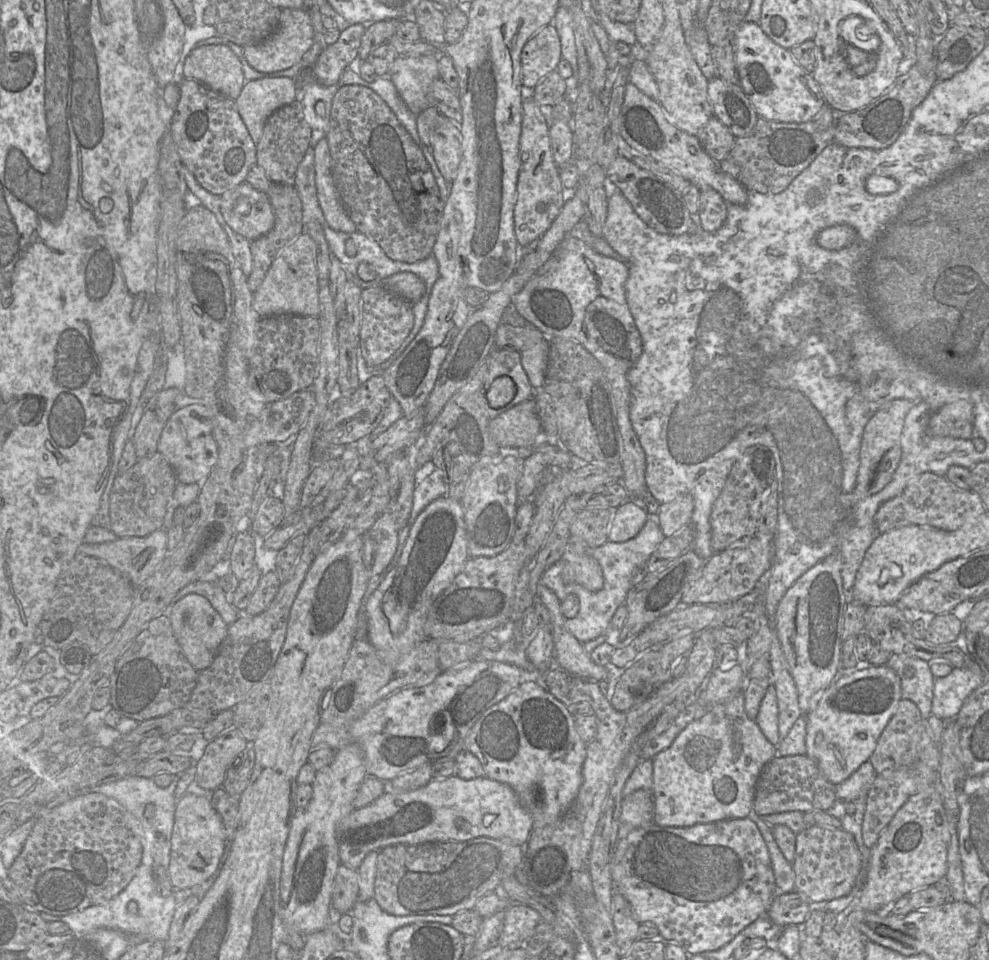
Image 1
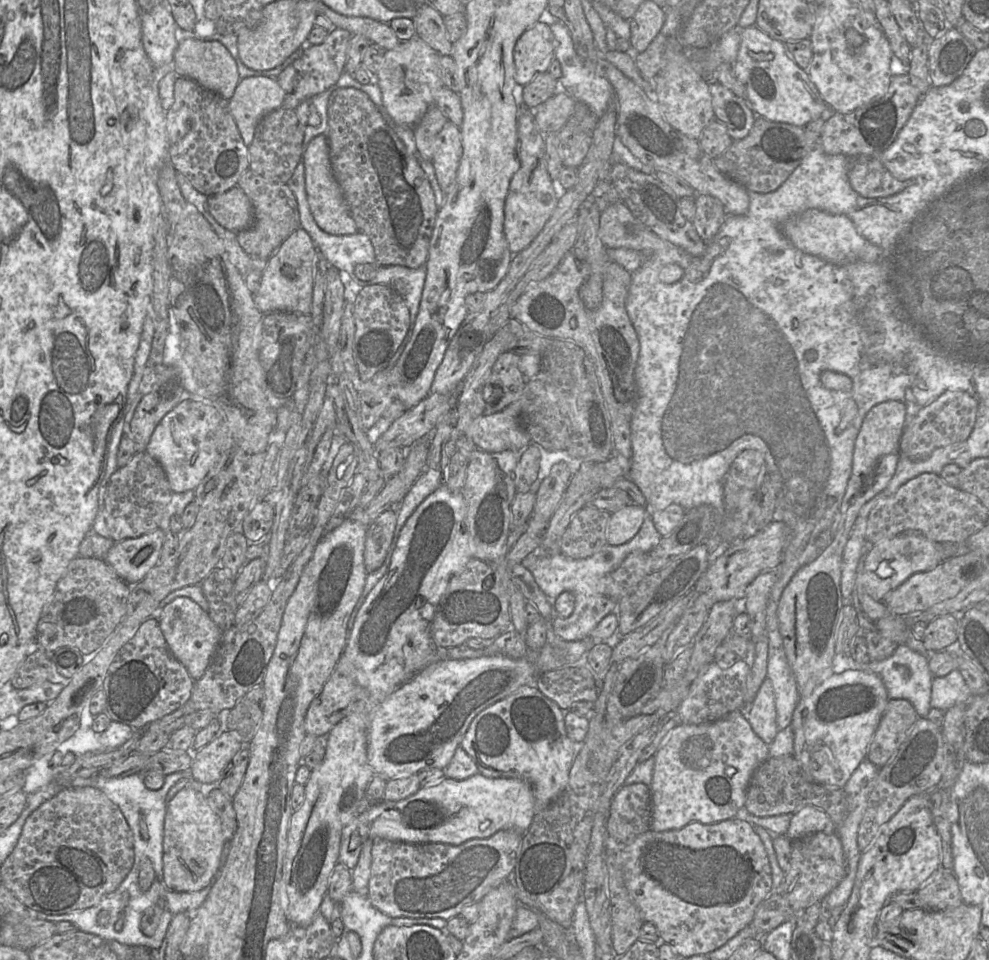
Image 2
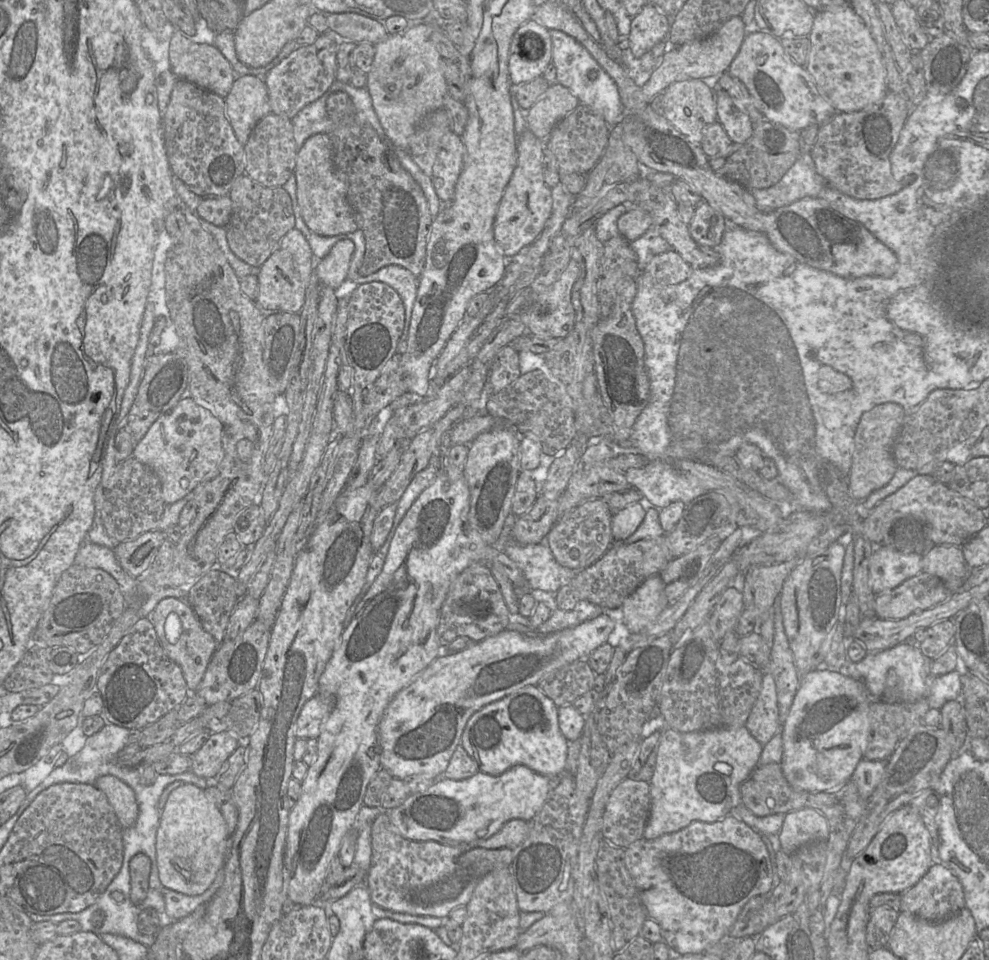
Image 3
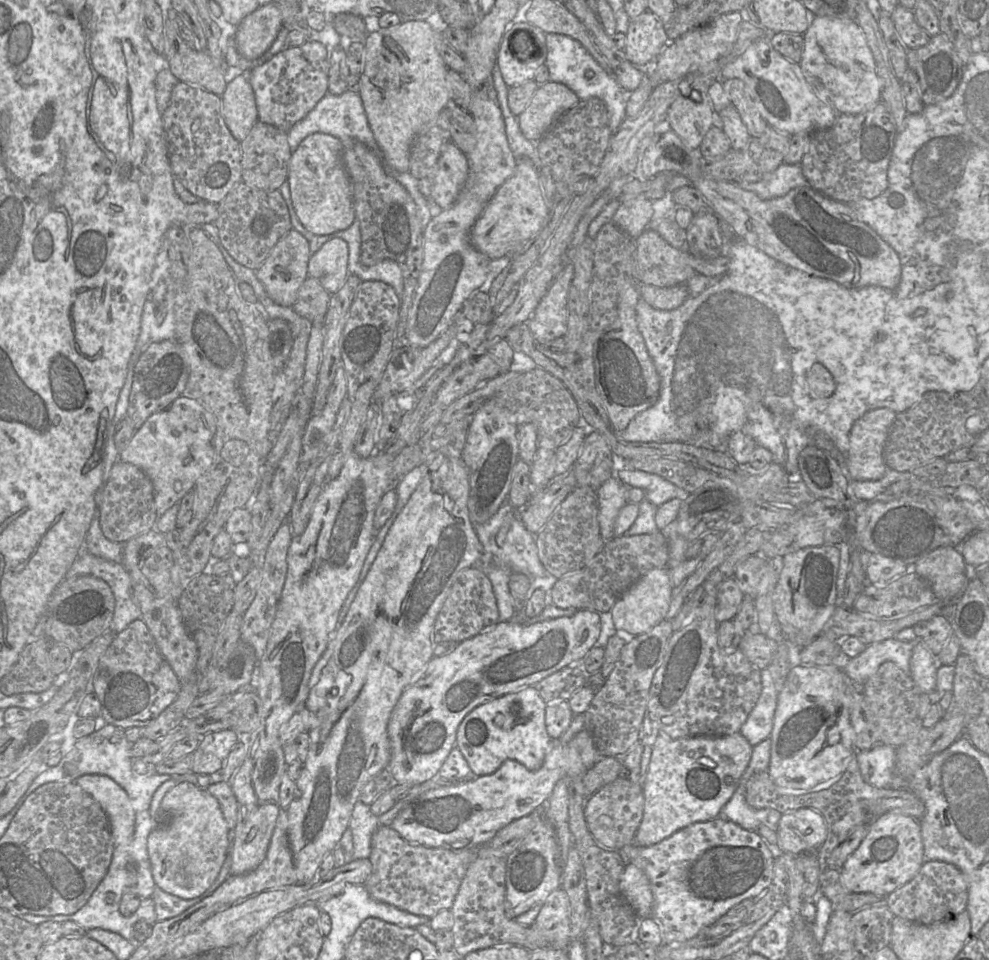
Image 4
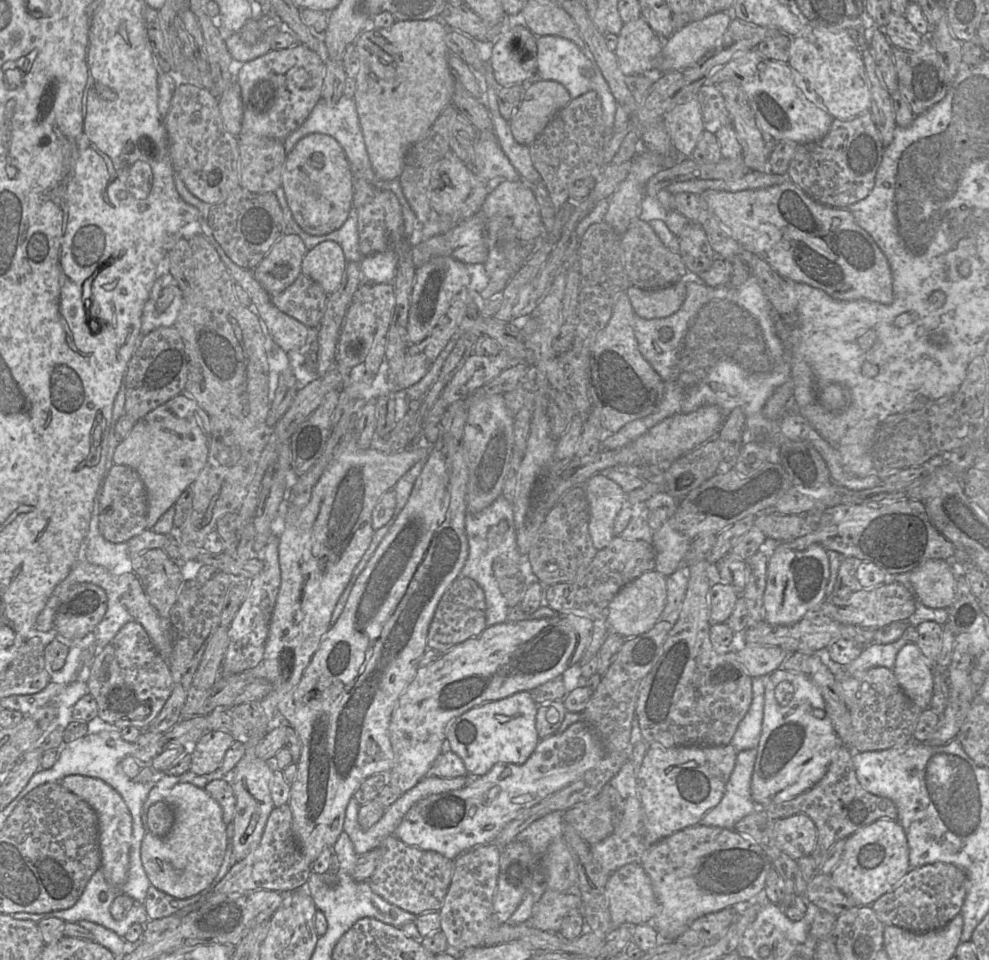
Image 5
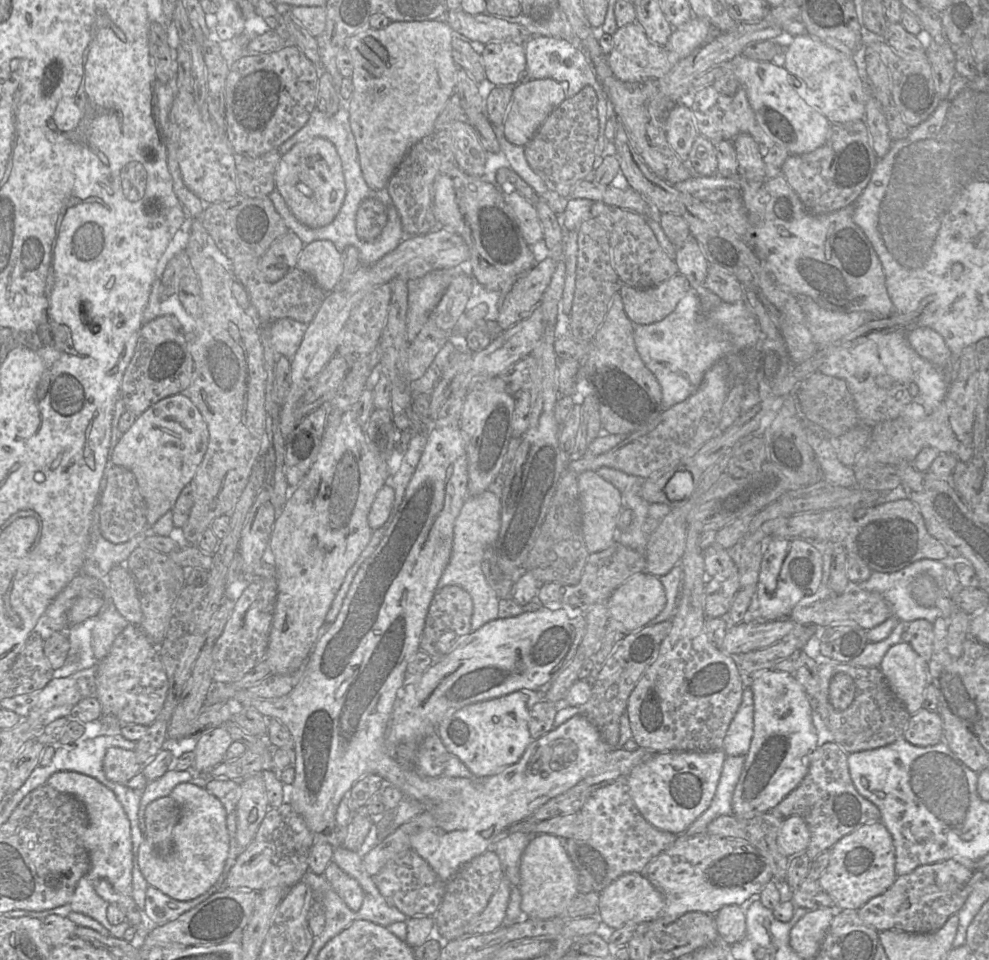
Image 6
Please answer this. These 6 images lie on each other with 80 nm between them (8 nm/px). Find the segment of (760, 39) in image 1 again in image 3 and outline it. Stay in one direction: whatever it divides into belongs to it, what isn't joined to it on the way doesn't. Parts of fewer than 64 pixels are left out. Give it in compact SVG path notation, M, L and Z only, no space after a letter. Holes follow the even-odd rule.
M757 30L745 34L743 43L727 72L747 88L754 106L763 117L793 131L822 125L837 111L824 98L808 71L785 52L779 39Z

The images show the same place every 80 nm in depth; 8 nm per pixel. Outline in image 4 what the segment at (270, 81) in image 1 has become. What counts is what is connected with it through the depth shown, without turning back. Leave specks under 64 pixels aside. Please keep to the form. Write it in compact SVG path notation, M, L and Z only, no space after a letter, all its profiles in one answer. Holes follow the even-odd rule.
M247 74L231 76L221 101L221 113L228 129L237 141L243 141L258 121L255 96Z

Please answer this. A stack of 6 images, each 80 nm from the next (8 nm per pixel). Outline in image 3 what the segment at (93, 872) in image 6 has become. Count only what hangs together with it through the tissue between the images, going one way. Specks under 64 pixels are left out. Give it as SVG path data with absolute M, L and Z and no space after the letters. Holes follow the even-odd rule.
M112 775L100 776L94 786L102 791L123 829L131 827L138 816L138 805L133 790Z

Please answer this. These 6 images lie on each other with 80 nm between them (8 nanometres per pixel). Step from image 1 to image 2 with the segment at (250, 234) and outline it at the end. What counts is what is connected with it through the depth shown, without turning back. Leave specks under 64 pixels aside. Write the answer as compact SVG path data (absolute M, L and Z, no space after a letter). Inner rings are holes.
M238 186L209 196L207 211L218 224L236 233L250 227L254 217L250 199Z

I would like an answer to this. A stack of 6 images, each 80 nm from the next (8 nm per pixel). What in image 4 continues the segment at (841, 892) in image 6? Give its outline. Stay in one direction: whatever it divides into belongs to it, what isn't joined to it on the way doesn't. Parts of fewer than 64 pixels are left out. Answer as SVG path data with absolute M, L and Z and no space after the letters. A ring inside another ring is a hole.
M887 813L870 825L866 837L842 865L841 884L851 893L888 896L912 880L925 861L919 820L897 813Z

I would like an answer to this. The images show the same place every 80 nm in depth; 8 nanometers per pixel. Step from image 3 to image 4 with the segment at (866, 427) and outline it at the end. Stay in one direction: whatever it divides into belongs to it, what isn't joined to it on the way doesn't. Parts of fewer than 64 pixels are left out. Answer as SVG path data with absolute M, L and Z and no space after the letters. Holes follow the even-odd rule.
M888 408L867 412L850 431L846 454L848 475L853 481L881 479L888 467L884 461L884 446L896 413Z

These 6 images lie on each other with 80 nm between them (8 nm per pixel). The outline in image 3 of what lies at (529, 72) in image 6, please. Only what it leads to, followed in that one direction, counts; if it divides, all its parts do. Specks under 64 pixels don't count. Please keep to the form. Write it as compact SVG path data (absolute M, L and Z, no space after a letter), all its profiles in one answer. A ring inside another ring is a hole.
M549 30L552 39L552 63L556 67L557 83L568 88L584 104L602 115L609 127L613 128L623 118L624 108L618 87L603 70L587 49L575 38L560 31Z

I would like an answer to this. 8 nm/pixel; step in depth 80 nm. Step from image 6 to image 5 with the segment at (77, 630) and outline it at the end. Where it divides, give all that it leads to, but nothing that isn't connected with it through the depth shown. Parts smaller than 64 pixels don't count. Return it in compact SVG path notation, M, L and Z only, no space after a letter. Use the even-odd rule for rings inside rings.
M91 632L82 639L67 642L67 646L69 647L69 653L66 658L66 662L61 670L50 672L51 682L64 685L69 685L74 681L88 682L91 668L89 658L94 659L94 657L96 656L94 634Z

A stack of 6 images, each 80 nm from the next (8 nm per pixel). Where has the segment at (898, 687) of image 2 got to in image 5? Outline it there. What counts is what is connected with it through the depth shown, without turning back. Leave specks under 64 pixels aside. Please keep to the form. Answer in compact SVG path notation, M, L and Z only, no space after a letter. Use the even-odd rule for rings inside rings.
M903 636L888 644L869 644L858 658L845 667L846 671L853 674L875 667L893 669L898 652L909 643Z

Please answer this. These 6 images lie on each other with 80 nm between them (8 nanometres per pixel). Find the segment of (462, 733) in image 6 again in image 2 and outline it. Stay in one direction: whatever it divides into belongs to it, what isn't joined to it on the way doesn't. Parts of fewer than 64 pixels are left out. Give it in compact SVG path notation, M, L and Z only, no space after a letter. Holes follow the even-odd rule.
M523 685L477 714L465 732L460 746L475 761L483 775L492 778L520 778L526 781L532 788L536 814L547 807L566 787L570 768L581 744L568 737L564 716L565 711L537 687Z

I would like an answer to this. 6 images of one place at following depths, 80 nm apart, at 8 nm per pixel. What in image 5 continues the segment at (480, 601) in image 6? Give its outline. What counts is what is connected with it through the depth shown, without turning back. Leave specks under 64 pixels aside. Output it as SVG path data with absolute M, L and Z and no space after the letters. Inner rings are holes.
M501 494L492 504L477 513L466 513L465 530L469 545L468 557L460 572L460 576L473 579L483 589L486 601L486 624L506 622L508 604L502 595L498 582L494 576L492 564L494 559L502 558L507 563L518 566L521 574L527 579L527 587L537 581L537 577L531 571L528 557L520 553L516 542L514 525L514 512L512 504Z

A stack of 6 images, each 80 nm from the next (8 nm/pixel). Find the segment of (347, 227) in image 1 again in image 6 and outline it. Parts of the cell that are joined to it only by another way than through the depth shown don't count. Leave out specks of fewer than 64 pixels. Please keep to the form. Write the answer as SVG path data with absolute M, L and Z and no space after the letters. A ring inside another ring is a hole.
M321 137L296 143L279 160L275 171L275 190L281 194L293 215L302 224L310 228L330 224L346 195L342 163L335 146Z

